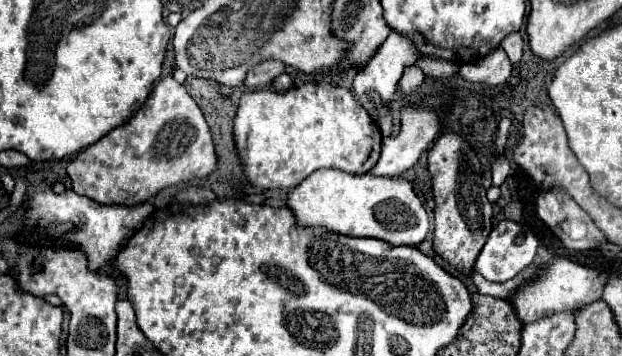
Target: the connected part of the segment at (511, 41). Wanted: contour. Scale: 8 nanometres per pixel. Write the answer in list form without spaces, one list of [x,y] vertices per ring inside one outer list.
[[[512,33],[512,35],[508,35],[508,37],[502,41],[500,47],[508,53],[512,65],[518,67],[520,57],[522,57],[522,37],[520,37],[520,33]]]

